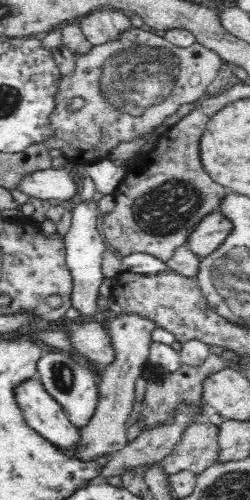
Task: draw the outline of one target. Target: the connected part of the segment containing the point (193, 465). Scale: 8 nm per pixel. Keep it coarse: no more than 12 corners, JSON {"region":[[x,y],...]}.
{"region":[[189,424],[162,460],[168,473],[202,473],[221,457],[219,427]]}

